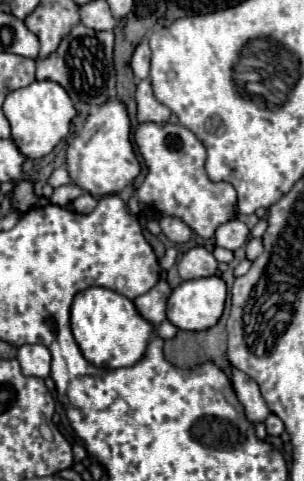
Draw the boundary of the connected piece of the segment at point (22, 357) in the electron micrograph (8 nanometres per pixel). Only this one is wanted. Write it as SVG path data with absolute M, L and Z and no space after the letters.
M22 345L18 357L22 373L46 379L50 375L50 351L44 345Z

